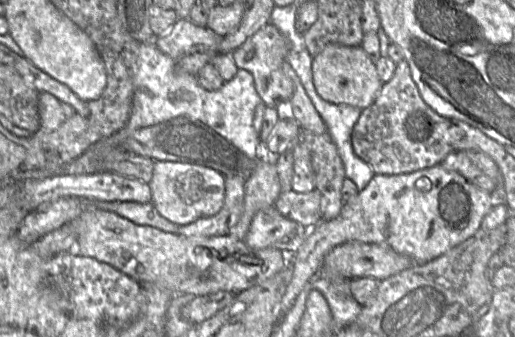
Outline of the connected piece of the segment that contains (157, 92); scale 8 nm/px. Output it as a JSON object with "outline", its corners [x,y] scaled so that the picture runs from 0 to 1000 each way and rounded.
{"outline":[[[299,125],[272,131],[250,356],[237,383],[194,418],[202,421],[204,433],[233,439],[268,383],[359,344],[410,377],[485,472],[522,478],[518,469],[526,469],[526,457],[515,424],[505,418],[503,398],[491,374],[495,323],[511,300],[497,270],[489,220],[480,208],[462,205],[454,231],[435,243],[427,264],[404,270],[388,255],[379,223],[348,211],[342,193],[344,181],[309,148]]]}

